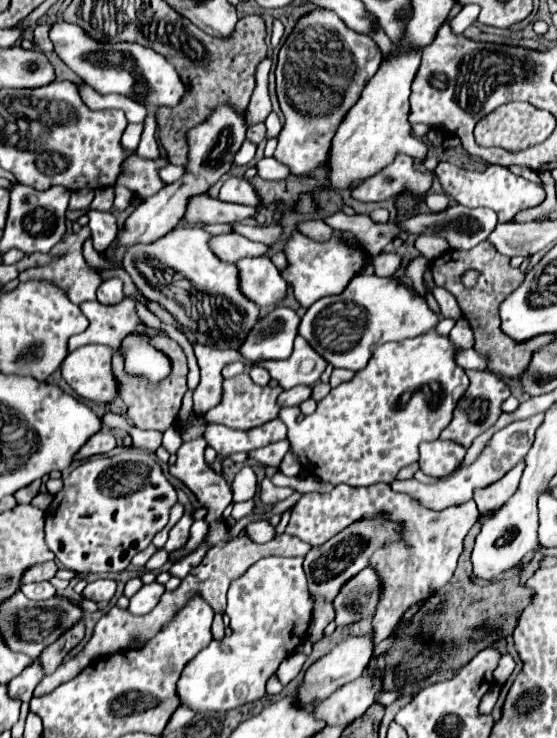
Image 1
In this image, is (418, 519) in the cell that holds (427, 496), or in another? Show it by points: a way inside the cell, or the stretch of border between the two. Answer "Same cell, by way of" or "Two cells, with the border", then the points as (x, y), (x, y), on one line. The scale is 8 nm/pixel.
Two cells, with the border (390, 484), (394, 492), (407, 494), (423, 509), (435, 510), (437, 512), (473, 501)

